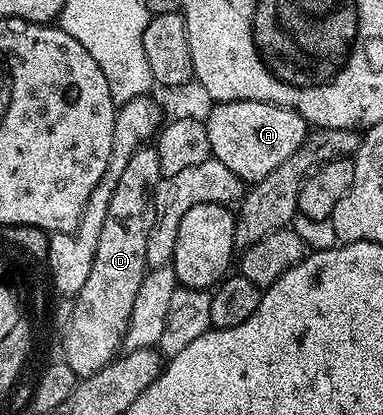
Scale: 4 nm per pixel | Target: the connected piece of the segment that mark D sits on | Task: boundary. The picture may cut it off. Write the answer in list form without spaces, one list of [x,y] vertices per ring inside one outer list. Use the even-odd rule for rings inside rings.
[[[153,147],[133,151],[117,187],[113,199],[109,199],[109,211],[101,226],[101,239],[97,243],[97,255],[93,255],[93,271],[85,279],[85,287],[74,298],[73,319],[68,323],[63,337],[62,360],[82,379],[101,371],[124,348],[124,337],[129,327],[130,315],[136,302],[141,281],[149,272],[145,259],[145,246],[149,244],[149,231],[155,225],[155,199],[153,191],[158,187],[163,172],[161,159]]]

